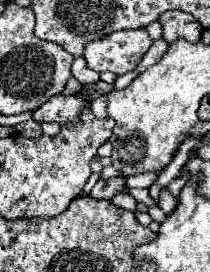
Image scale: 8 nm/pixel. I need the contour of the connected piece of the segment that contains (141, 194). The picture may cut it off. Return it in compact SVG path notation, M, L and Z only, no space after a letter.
M126 186L124 190L130 193L137 202L144 203L148 208L157 205L157 201L150 197L148 188L129 188Z

